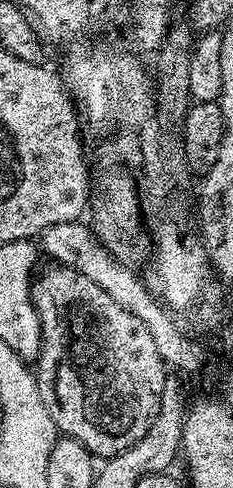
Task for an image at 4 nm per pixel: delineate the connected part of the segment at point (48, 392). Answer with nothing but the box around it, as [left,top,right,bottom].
[31,266,169,458]

